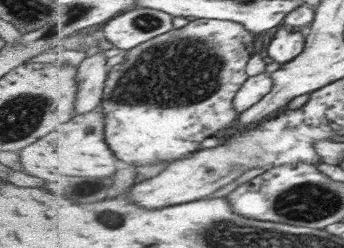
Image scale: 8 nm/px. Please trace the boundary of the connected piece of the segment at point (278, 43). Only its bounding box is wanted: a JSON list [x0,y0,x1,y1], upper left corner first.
[268,26,308,64]

